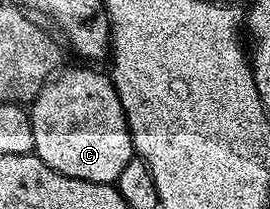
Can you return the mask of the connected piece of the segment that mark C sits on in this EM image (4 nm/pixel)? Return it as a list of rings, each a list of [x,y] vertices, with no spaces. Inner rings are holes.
[[[96,68],[69,69],[58,72],[56,76],[44,85],[31,102],[29,118],[35,131],[33,152],[47,167],[59,171],[59,175],[71,175],[71,179],[87,179],[91,183],[114,184],[123,167],[134,160],[133,132],[123,111],[123,103],[119,103],[119,95],[113,86],[112,76],[108,72],[96,73]]]

